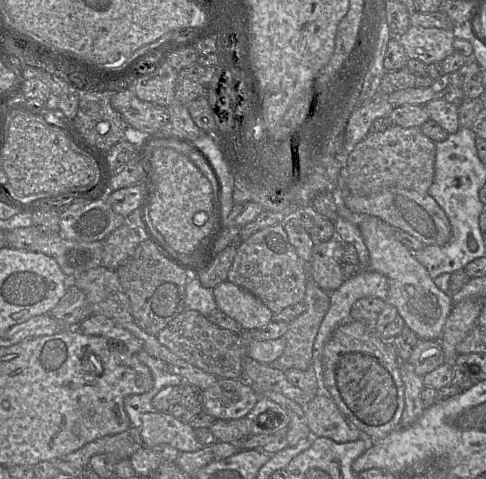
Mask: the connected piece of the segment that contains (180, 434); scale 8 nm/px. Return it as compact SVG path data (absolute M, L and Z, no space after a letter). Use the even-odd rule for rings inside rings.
M148 412L142 414L140 436L146 447L168 444L179 452L196 452L203 448L195 438L195 429L181 422L170 412Z

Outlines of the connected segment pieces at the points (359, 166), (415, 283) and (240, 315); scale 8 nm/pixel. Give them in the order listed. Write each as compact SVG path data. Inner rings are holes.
M391 125L382 132L368 133L349 154L344 155L344 167L341 169L342 186L358 196L376 194L386 188L404 188L428 193L434 179L435 147L436 143L425 136L419 127Z
M366 216L358 228L369 252L369 268L388 279L386 303L397 309L405 325L415 332L419 339L440 341L444 325L453 308L451 294L437 288L427 269L406 246L392 236L391 225L375 216Z
M228 280L217 285L213 293L217 308L238 322L243 330L260 329L272 321L273 312L262 301Z

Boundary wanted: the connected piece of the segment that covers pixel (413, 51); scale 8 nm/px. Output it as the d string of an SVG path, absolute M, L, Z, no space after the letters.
M410 25L398 40L408 59L417 59L425 65L440 63L454 53L453 42L458 30Z

